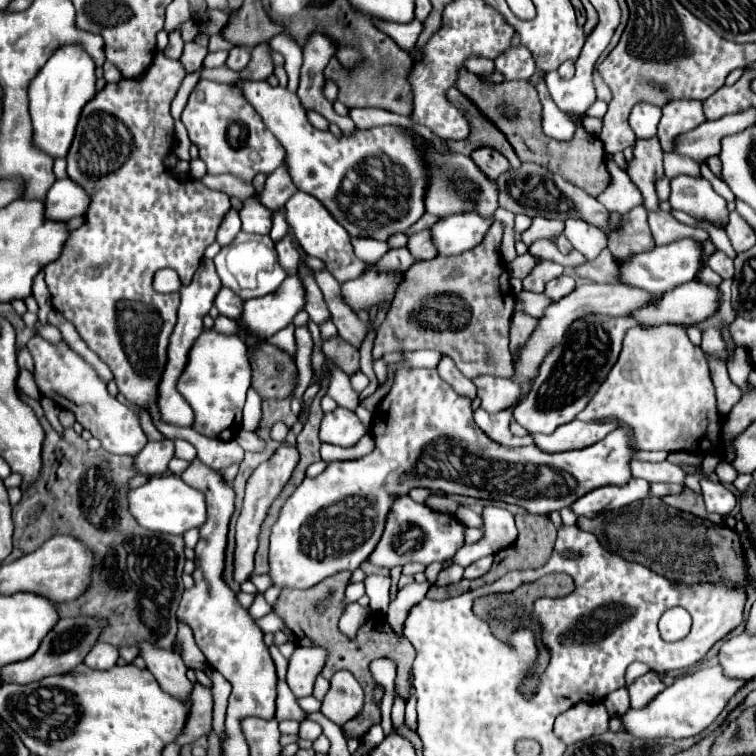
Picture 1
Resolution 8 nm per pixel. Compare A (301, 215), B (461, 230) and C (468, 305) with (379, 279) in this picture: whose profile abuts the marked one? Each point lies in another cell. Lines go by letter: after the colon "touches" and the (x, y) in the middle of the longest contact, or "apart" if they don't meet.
A: touches (356, 278)
B: apart
C: touches (398, 286)

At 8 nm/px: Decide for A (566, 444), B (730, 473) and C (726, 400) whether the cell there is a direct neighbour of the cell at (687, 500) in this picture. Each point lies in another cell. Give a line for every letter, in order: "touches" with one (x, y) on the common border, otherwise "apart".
A: apart
B: apart
C: apart

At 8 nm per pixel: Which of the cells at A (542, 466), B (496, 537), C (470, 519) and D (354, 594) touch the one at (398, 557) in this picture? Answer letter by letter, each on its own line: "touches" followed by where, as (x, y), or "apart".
A: touches (385, 521)
B: touches (458, 550)
C: touches (459, 521)
D: apart

